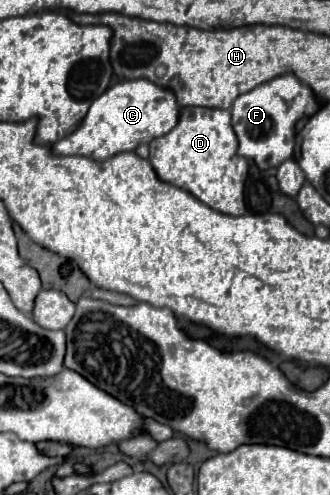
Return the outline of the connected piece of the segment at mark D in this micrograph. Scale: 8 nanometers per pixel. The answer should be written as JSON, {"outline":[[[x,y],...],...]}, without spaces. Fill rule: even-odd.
{"outline":[[[184,107],[180,113],[178,125],[164,137],[158,137],[150,143],[150,163],[158,175],[158,179],[172,183],[180,189],[186,189],[196,199],[220,211],[224,215],[244,215],[244,181],[248,175],[248,161],[238,155],[238,139],[230,125],[230,111],[224,109],[200,109],[200,107]]]}

